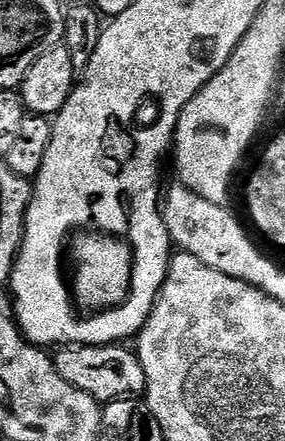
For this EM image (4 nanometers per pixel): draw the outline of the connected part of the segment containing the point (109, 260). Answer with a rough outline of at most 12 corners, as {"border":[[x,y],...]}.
{"border":[[80,233],[73,246],[75,302],[87,312],[123,304],[130,245]]}

